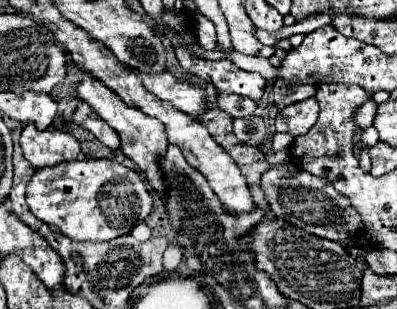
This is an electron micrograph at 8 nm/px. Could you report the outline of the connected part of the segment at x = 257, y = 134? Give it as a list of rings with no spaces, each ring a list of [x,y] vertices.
[[[248,116],[234,120],[234,134],[242,144],[248,146],[260,146],[262,142],[268,142],[272,138],[272,132],[266,128],[266,122],[260,116]]]

